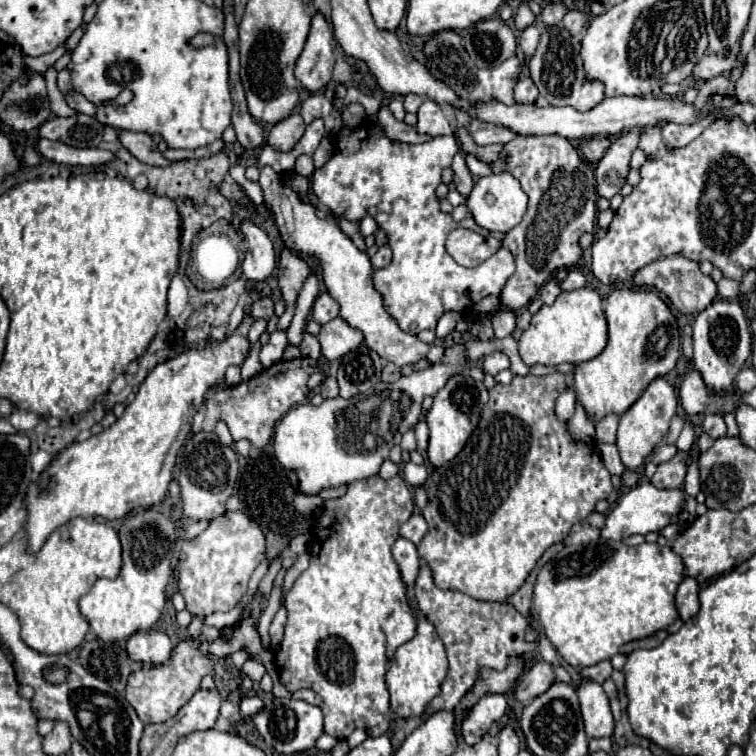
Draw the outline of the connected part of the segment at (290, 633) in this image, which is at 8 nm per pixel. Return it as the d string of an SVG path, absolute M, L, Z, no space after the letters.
M371 476L351 482L343 496L323 502L313 528L309 568L285 596L289 620L283 642L275 652L279 680L289 692L311 688L323 698L325 732L337 740L349 738L357 728L363 728L369 736L383 736L389 730L390 696L385 688L387 662L397 646L415 636L415 616L407 606L405 584L391 558L391 544L399 538L399 528L409 520L413 508L413 494L401 476L391 480Z

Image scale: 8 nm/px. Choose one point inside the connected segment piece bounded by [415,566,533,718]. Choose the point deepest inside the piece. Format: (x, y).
(476, 635)

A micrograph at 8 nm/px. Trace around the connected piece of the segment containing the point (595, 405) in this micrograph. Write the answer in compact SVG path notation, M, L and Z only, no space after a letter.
M635 288L613 290L613 294L607 298L605 304L605 318L609 326L609 340L605 350L597 358L577 364L573 372L575 396L585 408L587 418L593 422L601 422L609 414L617 414L617 416L625 414L633 406L633 402L643 394L643 390L653 378L665 376L669 370L675 368L681 350L681 332L675 322L675 316L667 308L667 304L651 290L635 290Z

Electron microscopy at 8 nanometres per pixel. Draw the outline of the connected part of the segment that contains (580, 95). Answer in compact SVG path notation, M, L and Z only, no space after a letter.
M545 28L541 34L541 42L529 60L529 74L533 84L537 84L539 94L545 96L549 104L571 106L583 112L595 108L605 96L601 82L589 82L585 78L579 48L581 48L579 38L573 38L563 28Z

